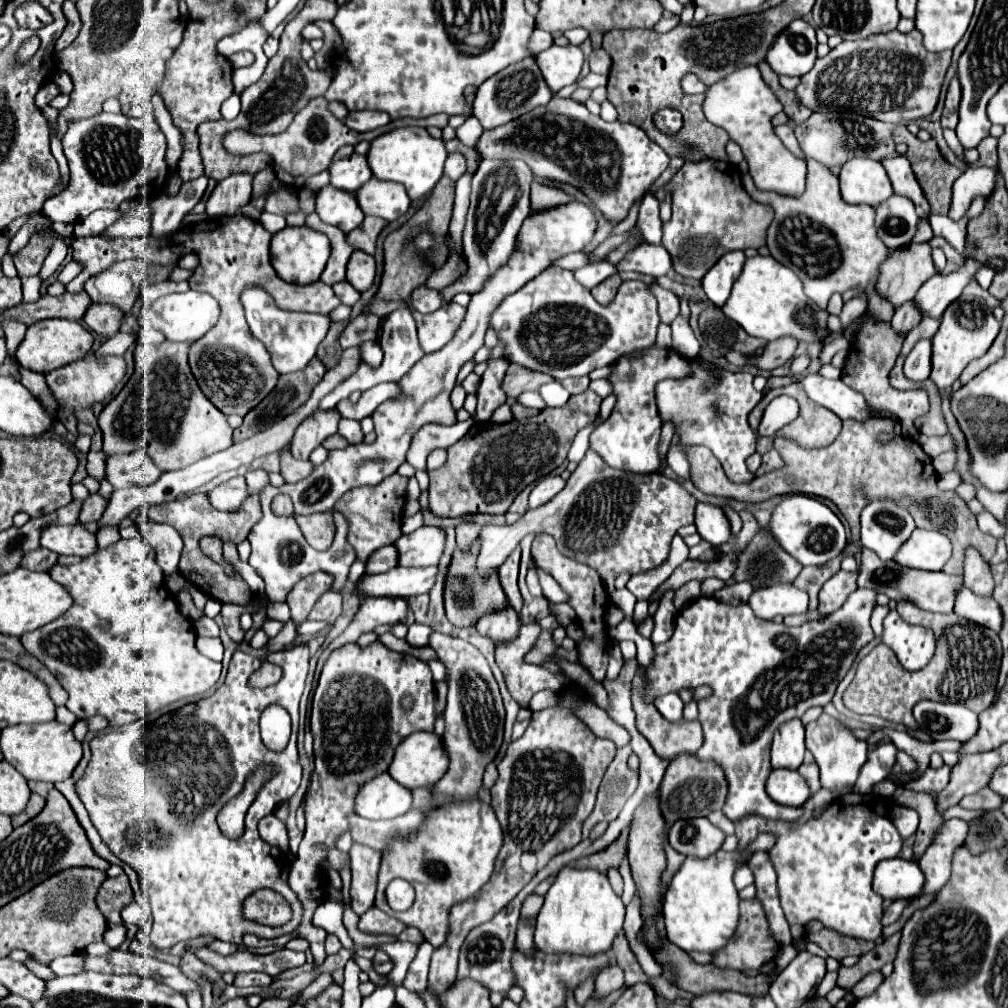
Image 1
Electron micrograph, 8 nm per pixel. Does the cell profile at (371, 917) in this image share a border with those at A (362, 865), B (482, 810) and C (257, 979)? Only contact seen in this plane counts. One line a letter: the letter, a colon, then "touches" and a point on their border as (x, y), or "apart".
A: touches (366, 910)
B: touches (389, 915)
C: apart

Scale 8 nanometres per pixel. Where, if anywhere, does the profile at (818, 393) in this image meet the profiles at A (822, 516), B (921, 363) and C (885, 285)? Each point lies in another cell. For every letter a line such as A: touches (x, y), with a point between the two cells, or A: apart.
A: apart
B: apart
C: apart

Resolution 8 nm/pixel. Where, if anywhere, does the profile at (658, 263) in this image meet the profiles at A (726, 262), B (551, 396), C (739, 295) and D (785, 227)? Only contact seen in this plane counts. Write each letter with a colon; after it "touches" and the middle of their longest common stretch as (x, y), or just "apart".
A: apart
B: apart
C: apart
D: apart

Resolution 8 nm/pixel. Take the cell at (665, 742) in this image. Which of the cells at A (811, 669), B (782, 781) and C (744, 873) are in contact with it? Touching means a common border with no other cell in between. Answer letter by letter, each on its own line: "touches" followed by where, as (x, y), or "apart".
A: touches (643, 689)
B: apart
C: apart

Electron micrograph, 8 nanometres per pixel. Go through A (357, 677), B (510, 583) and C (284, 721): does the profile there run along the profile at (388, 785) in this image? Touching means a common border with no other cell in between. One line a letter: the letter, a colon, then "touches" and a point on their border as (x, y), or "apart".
A: touches (361, 787)
B: apart
C: apart

